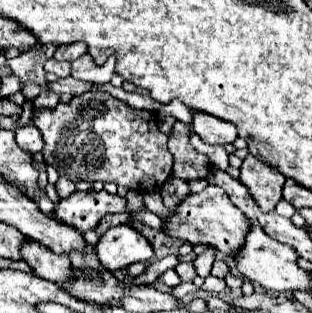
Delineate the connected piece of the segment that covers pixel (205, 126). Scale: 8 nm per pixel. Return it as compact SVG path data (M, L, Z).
M195 114L193 118L193 130L199 134L199 138L205 144L233 144L237 138L237 130L233 124L225 124L219 118L209 118L207 114Z

